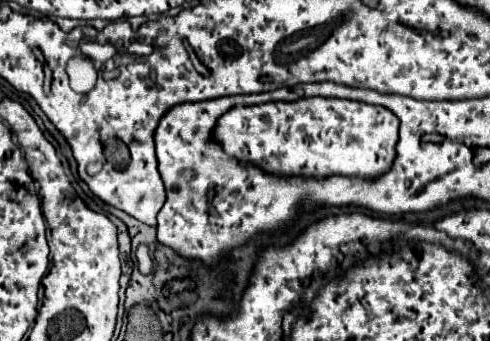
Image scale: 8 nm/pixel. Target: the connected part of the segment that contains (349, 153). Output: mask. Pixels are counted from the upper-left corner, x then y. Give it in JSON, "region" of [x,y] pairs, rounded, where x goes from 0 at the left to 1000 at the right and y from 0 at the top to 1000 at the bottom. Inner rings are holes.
{"region":[[[614,287],[606,299],[545,299],[529,311],[480,311],[471,317],[435,381],[439,411],[488,469],[524,481],[529,493],[569,516],[639,516],[663,522],[680,510],[769,522],[786,510],[806,463],[814,352],[782,311],[757,311],[720,293],[688,287]]]}

